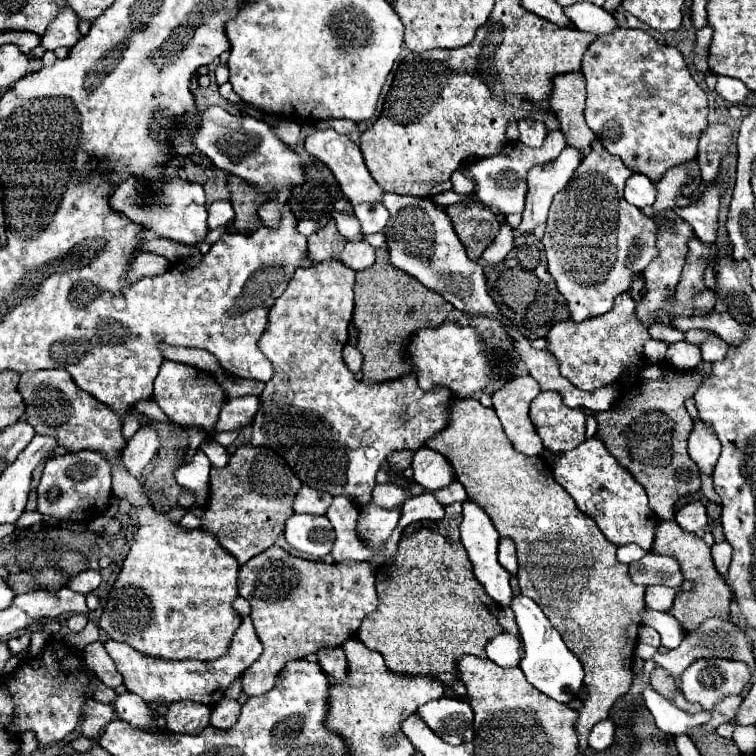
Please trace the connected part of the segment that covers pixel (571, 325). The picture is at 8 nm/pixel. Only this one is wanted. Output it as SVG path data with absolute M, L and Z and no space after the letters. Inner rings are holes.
M620 294L616 296L616 304L608 314L588 318L584 322L566 320L554 324L546 334L546 352L556 358L560 374L584 392L594 392L596 388L618 384L630 366L642 362L644 342L650 340L648 326L636 318L634 308L636 302L630 298L630 294Z

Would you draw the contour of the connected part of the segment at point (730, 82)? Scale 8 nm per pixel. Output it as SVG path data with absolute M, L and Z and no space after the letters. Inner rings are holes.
M716 76L716 92L732 104L744 104L746 98L752 94L744 82L728 76Z

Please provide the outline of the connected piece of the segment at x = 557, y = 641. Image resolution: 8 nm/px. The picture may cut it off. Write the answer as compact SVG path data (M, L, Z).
M518 594L514 596L510 606L516 612L516 624L520 628L520 636L524 642L524 658L520 660L520 668L526 674L528 682L532 682L540 692L554 698L556 702L572 702L580 692L584 678L580 660L568 650L562 636L552 628L552 624L534 600L530 600L524 594Z

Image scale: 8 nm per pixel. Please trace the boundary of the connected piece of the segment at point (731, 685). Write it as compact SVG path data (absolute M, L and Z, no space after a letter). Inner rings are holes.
M696 660L682 674L682 694L688 702L714 710L716 704L730 696L742 694L750 684L750 670L738 660Z

